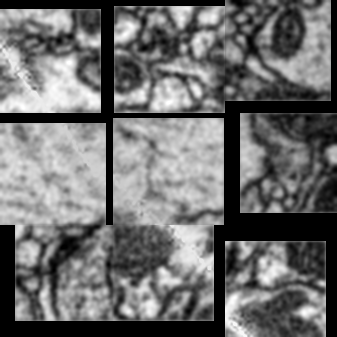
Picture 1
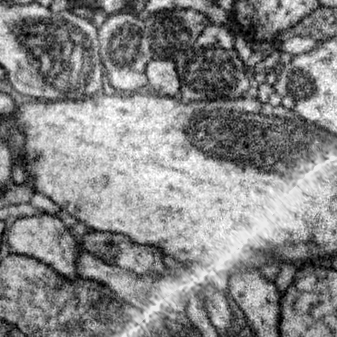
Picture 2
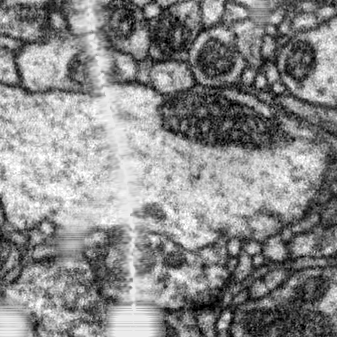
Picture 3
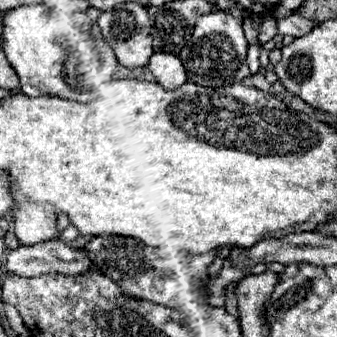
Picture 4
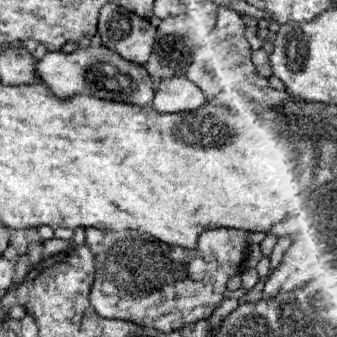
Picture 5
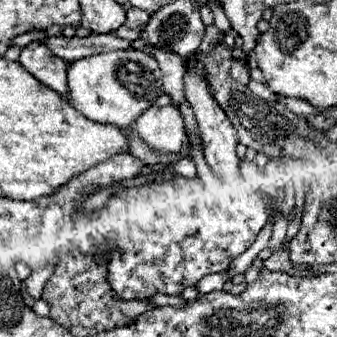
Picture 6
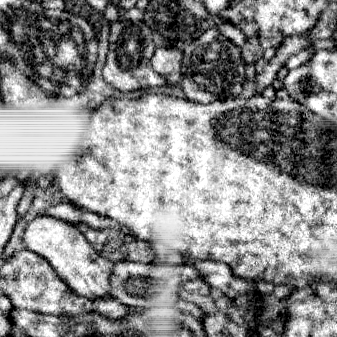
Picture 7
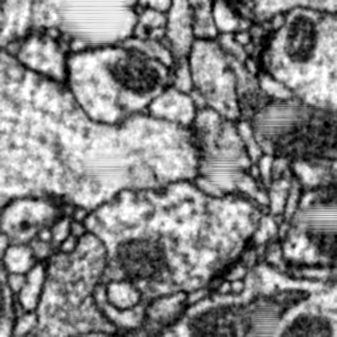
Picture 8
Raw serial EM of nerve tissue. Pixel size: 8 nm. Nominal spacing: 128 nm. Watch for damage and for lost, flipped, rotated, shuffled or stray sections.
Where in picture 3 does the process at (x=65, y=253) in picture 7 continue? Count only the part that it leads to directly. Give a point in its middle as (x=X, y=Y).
(x=234, y=167)

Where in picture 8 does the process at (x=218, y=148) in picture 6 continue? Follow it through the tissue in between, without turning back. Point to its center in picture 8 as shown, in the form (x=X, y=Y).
(x=217, y=82)

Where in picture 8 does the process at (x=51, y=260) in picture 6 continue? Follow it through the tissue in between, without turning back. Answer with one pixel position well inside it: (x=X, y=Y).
(x=20, y=259)

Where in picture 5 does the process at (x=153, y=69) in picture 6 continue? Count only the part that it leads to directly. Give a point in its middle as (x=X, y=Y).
(x=65, y=75)

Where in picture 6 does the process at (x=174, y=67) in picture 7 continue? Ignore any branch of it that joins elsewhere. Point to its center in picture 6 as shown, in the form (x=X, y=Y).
(x=162, y=128)

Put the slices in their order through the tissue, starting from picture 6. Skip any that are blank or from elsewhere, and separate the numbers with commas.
6, 8, 1, 5, 3, 4, 2, 7

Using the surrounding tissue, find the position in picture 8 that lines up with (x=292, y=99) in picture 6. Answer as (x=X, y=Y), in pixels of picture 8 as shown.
(x=300, y=97)

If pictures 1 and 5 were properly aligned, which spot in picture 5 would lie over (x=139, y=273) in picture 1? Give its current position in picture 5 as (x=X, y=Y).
(x=147, y=291)

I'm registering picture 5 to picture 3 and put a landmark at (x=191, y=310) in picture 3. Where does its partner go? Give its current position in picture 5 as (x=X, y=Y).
(x=195, y=323)

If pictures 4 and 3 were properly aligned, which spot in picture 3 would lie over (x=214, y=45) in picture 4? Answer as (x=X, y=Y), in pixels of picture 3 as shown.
(x=216, y=48)

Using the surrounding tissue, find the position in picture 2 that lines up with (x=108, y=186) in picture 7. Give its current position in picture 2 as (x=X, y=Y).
(x=103, y=190)

